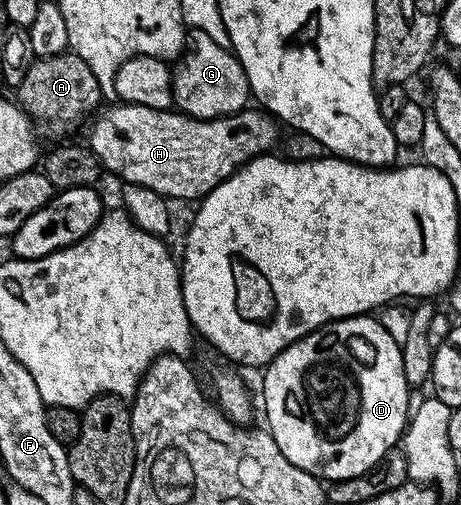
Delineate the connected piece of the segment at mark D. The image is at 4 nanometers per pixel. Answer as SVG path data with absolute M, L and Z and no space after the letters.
M375 317L339 318L336 322L328 322L326 325L318 327L314 332L302 336L294 344L290 344L285 350L278 352L276 359L268 363L263 374L264 418L268 421L266 423L268 433L272 435L274 444L278 444L278 448L282 448L282 456L286 456L286 460L290 460L290 464L310 472L316 478L334 483L341 482L342 479L350 476L358 476L369 470L374 463L381 462L385 454L401 441L409 421L407 396L410 387L406 380L406 372L402 372L400 344L394 341L393 337L386 332L386 328Z

